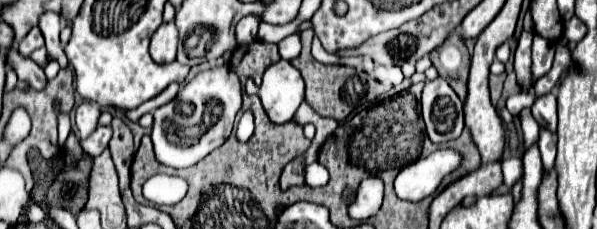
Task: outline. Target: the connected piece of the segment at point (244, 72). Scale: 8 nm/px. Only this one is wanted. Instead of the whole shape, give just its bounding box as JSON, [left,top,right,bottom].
[230,41,278,85]

